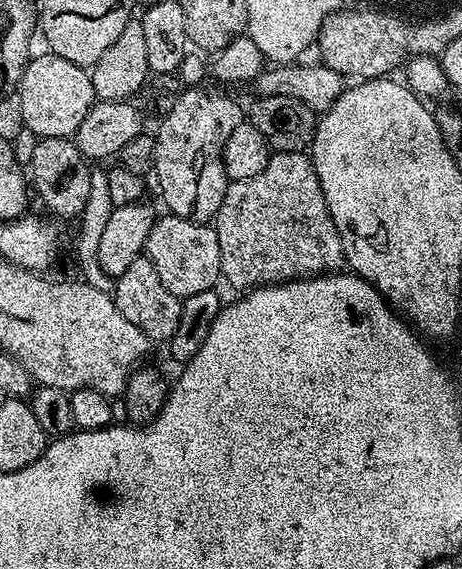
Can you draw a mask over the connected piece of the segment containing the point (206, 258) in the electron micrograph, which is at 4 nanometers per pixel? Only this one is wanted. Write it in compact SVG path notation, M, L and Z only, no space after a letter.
M170 215L156 216L153 227L147 236L145 255L157 267L161 283L173 295L185 298L197 295L197 291L215 289L221 281L221 243L217 243L214 224L190 221Z

